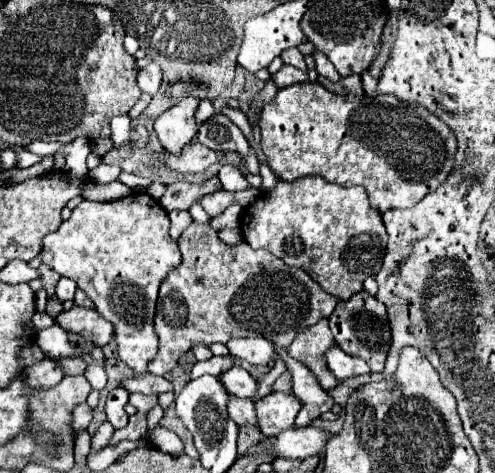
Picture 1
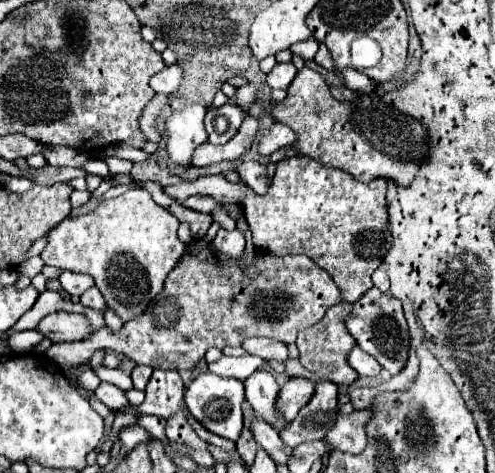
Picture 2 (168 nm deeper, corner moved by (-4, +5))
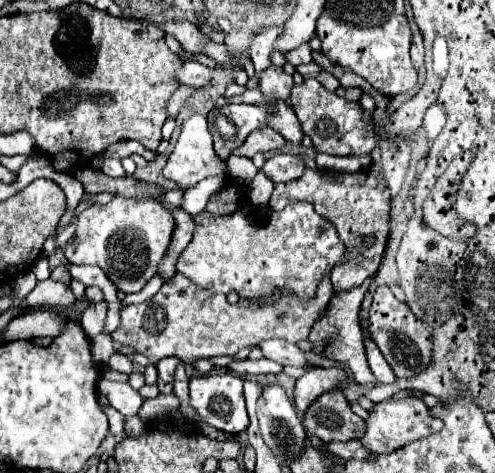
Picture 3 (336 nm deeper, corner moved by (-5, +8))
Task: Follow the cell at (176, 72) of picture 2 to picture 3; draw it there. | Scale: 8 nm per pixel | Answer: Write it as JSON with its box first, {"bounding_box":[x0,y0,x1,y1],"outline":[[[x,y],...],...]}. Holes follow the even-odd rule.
{"bounding_box":[177,62,211,86],"outline":[[[183,62],[177,70],[177,80],[183,86],[203,86],[211,80],[211,70],[199,62]]]}

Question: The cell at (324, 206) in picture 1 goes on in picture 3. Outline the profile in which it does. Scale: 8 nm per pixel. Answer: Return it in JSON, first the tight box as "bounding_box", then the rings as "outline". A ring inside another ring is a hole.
{"bounding_box":[269,164,389,294],"outline":[[[369,164],[367,170],[345,172],[345,174],[305,168],[301,178],[277,184],[271,194],[271,200],[269,200],[271,210],[283,210],[293,202],[309,202],[315,206],[315,212],[319,216],[323,216],[337,228],[337,234],[345,244],[343,262],[339,262],[331,270],[333,288],[337,294],[363,284],[367,278],[373,278],[379,268],[379,262],[387,244],[387,234],[389,234],[389,226],[387,226],[389,188],[385,186],[381,190],[377,186],[379,180],[385,180],[385,178],[375,164]]]}

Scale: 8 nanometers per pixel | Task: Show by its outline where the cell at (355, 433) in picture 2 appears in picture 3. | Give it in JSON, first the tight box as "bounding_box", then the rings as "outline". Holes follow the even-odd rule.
{"bounding_box":[357,396,443,454],"outline":[[[407,396],[403,400],[385,400],[385,402],[375,404],[369,410],[369,418],[365,420],[365,430],[357,436],[357,440],[365,444],[365,448],[371,454],[387,454],[413,440],[425,438],[441,428],[443,428],[443,422],[439,418],[433,418],[429,414],[429,408],[419,398]]]}

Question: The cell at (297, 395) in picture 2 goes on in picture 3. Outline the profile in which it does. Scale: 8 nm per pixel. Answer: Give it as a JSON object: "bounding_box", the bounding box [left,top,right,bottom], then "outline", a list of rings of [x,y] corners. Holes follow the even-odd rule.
{"bounding_box":[295,366,345,414],"outline":[[[339,366],[333,368],[307,368],[307,372],[295,382],[295,408],[303,414],[313,400],[317,400],[329,388],[337,388],[345,380],[345,372]]]}

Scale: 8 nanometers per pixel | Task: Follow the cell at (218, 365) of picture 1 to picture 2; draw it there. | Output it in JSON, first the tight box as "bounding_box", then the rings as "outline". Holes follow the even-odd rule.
{"bounding_box":[208,355,266,381],"outline":[[[244,355],[244,357],[222,357],[216,363],[208,365],[208,369],[220,377],[232,377],[232,379],[240,379],[244,381],[246,377],[250,377],[256,369],[262,369],[266,361],[260,357],[252,357],[252,355]]]}

